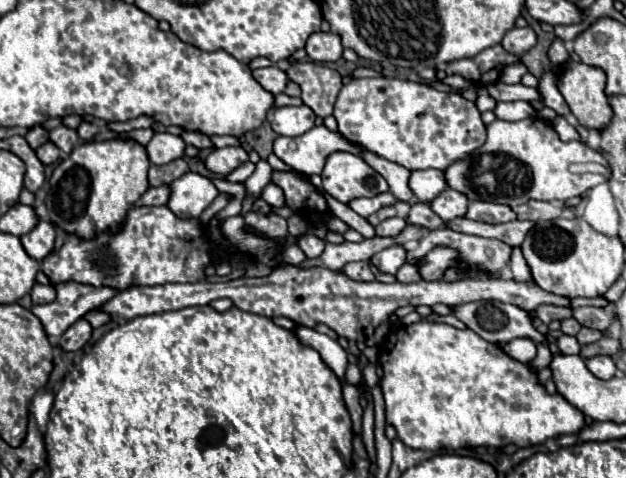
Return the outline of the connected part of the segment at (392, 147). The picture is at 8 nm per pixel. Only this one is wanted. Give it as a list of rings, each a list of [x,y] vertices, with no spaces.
[[[398,78],[350,80],[336,98],[334,118],[346,140],[408,170],[446,170],[450,162],[466,158],[486,142],[486,124],[472,100]]]

